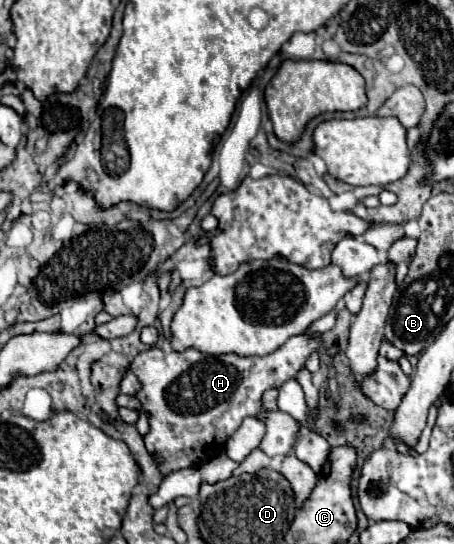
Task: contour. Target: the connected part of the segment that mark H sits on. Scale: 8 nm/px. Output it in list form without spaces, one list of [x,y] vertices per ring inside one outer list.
[[[295,335],[265,357],[239,357],[233,353],[215,357],[195,349],[165,353],[159,347],[141,351],[133,359],[131,371],[141,383],[135,397],[149,413],[151,429],[143,441],[153,457],[163,459],[163,463],[157,463],[159,471],[169,475],[183,467],[201,465],[221,453],[225,441],[239,429],[241,421],[249,415],[259,415],[261,395],[269,387],[281,387],[285,381],[293,379],[319,343],[321,339],[317,335]]]

